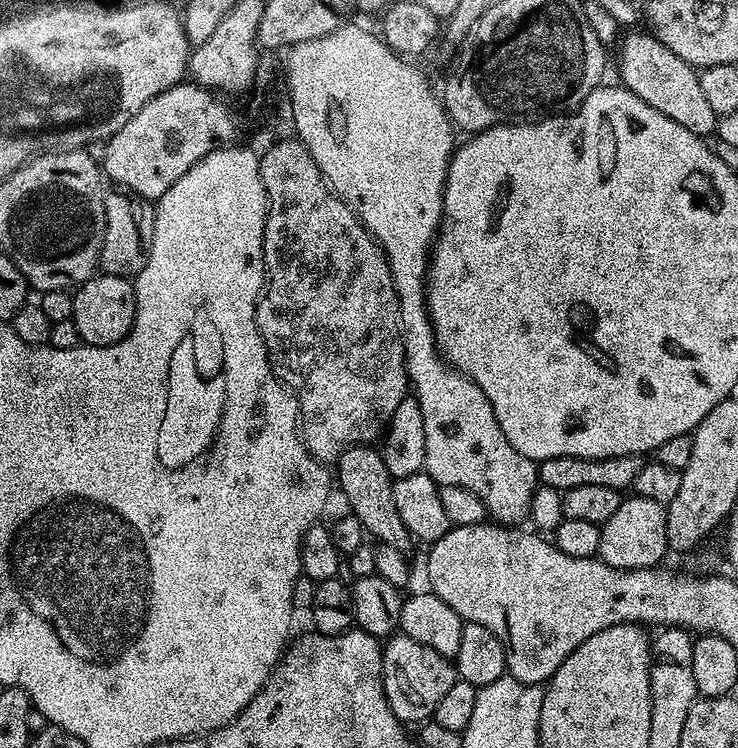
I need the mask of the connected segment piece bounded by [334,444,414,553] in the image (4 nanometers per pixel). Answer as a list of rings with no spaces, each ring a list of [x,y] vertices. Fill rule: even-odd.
[[[367,444],[348,448],[335,461],[334,472],[338,477],[339,491],[340,488],[344,491],[344,500],[348,503],[349,510],[356,515],[357,522],[373,536],[371,539],[407,553],[414,541],[406,530],[406,522],[402,522],[402,517],[398,514],[398,506],[394,506],[394,481],[390,470],[386,470],[386,462],[380,457],[379,451]]]

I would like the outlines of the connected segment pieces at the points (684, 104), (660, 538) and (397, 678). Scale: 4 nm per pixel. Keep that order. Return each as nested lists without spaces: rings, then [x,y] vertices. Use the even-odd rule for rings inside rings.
[[[632,30],[628,36],[619,41],[620,48],[620,80],[623,87],[631,90],[646,106],[654,106],[658,114],[666,114],[666,118],[674,118],[678,126],[686,126],[690,134],[711,137],[717,131],[718,118],[702,91],[700,72],[691,68],[674,50],[662,46],[651,31]]]
[[[632,494],[621,499],[618,510],[602,525],[600,533],[599,559],[604,560],[611,568],[622,570],[638,570],[639,568],[654,568],[661,563],[664,555],[669,555],[670,549],[666,538],[666,508],[658,502],[650,502],[650,498]]]
[[[403,634],[387,637],[383,649],[384,693],[390,702],[390,710],[394,710],[402,722],[424,722],[435,717],[438,702],[442,702],[443,696],[458,679],[455,663],[449,657],[438,654],[438,650],[430,650],[430,646],[422,646],[422,642],[414,642],[414,638]]]

